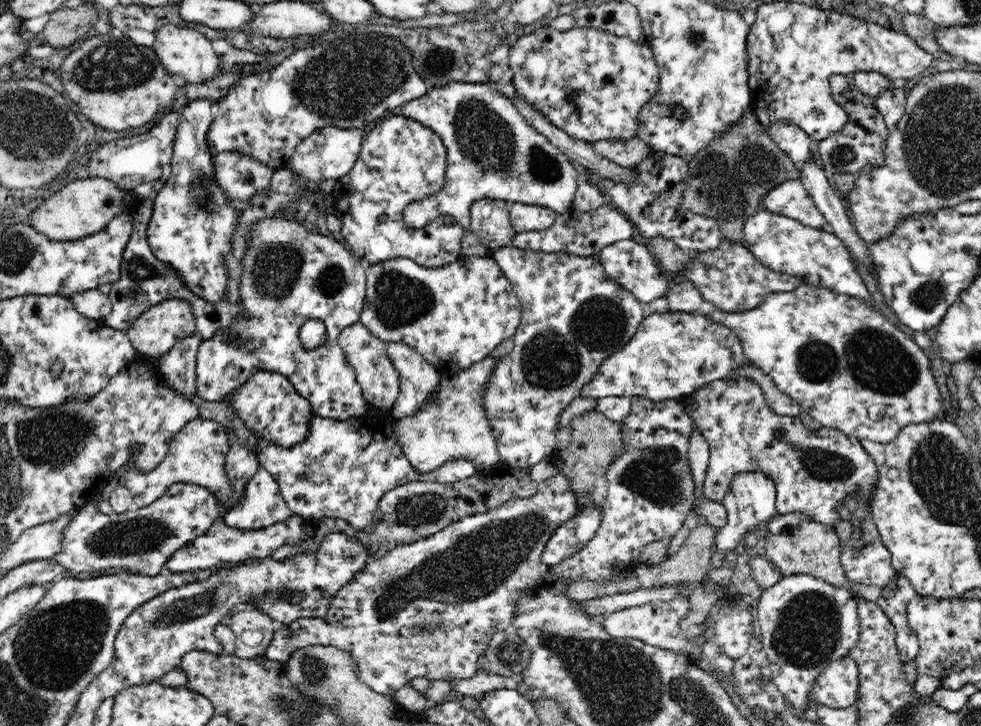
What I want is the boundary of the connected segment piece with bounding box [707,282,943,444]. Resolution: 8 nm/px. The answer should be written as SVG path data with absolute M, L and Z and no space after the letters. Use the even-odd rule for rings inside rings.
M804 283L798 288L790 292L774 292L768 295L760 306L753 309L748 309L744 312L727 313L718 309L707 314L714 322L725 326L736 333L737 339L743 348L744 356L750 361L751 365L758 368L761 372L766 373L770 379L774 380L774 385L779 392L788 395L790 399L800 405L802 411L807 412L818 422L821 427L832 428L846 435L851 435L858 438L866 438L866 440L874 440L878 444L890 442L899 436L899 433L908 424L919 424L925 421L932 421L938 412L941 411L943 400L942 394L936 385L936 379L930 370L931 360L908 335L900 331L898 327L892 325L884 315L875 311L870 305L850 295L840 294L828 288L820 288ZM870 406L882 406L884 408L884 418L880 420L872 420L870 418Z

